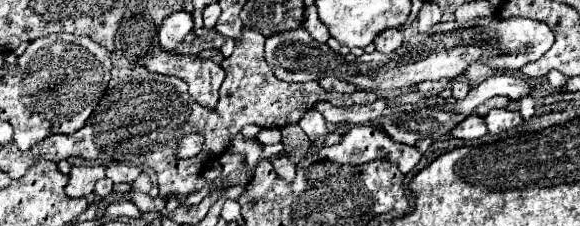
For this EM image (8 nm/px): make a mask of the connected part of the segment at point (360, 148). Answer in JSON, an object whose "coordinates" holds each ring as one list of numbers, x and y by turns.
{"coordinates":[[357,125,351,127,345,135,343,141,323,147,317,153,321,159,331,159,335,163,369,163,377,157,395,161,399,165,401,173,409,173,423,153,417,147,405,147,399,143,391,143,387,135,381,135,381,129,373,129,371,125]]}

